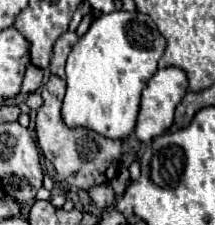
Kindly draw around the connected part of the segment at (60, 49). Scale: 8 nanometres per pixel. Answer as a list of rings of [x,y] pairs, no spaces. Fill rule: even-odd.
[[[67,31],[65,35],[61,35],[61,39],[57,39],[55,47],[53,47],[53,55],[51,55],[51,73],[57,75],[57,77],[65,77],[65,61],[67,61],[67,55],[71,51],[71,47],[77,43],[77,33],[71,33]]]

